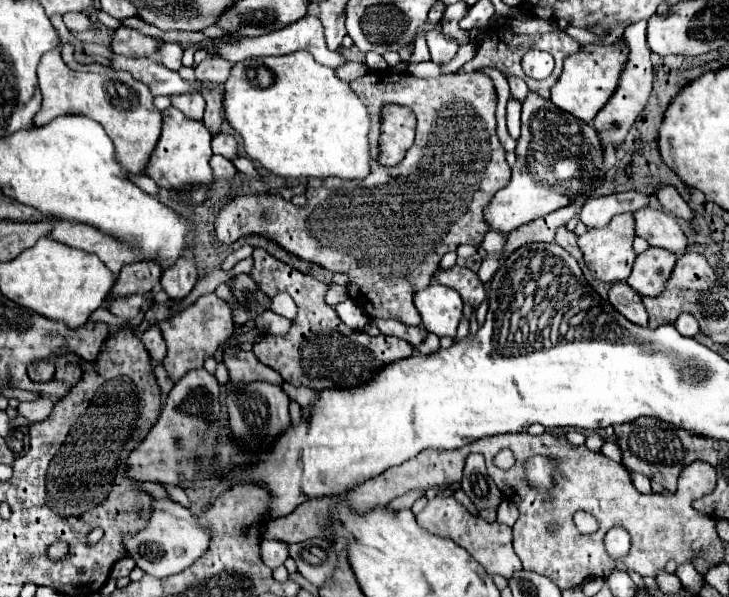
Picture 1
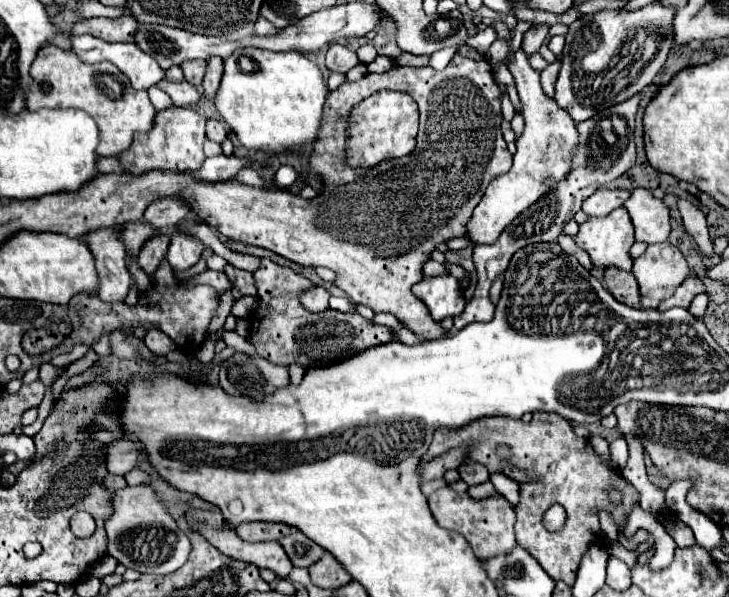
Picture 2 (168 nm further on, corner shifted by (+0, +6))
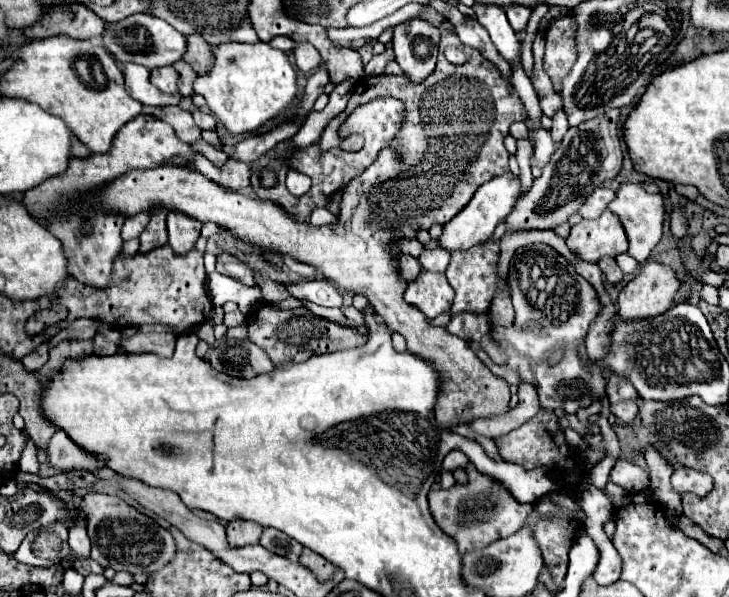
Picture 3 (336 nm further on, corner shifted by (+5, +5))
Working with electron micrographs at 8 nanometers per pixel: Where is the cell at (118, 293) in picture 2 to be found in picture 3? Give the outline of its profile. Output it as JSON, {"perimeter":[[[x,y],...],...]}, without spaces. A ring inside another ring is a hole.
{"perimeter":[[[137,116],[115,134],[109,152],[89,154],[87,158],[73,156],[73,162],[69,162],[69,170],[65,170],[61,178],[49,178],[49,182],[41,182],[37,190],[27,190],[25,194],[21,194],[23,204],[41,218],[45,218],[45,228],[53,232],[57,240],[61,240],[69,276],[83,284],[99,288],[109,284],[113,260],[123,246],[121,226],[125,222],[125,216],[117,212],[107,212],[99,204],[93,204],[95,194],[105,184],[131,170],[157,168],[161,166],[161,162],[165,164],[177,154],[191,162],[195,150],[191,148],[191,144],[181,142],[167,122],[153,116]]]}

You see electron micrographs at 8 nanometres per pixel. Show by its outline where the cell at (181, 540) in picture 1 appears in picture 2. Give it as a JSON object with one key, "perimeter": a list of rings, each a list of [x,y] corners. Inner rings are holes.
{"perimeter":[[[136,485],[116,491],[114,513],[106,521],[108,555],[128,569],[140,573],[166,575],[182,567],[192,551],[190,539],[180,531],[176,519],[168,513],[166,503],[150,485]]]}

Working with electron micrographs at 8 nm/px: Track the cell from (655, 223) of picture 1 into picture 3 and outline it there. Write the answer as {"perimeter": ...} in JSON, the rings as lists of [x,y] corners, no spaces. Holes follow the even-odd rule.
{"perimeter":[[[623,184],[617,190],[613,202],[609,204],[609,210],[619,216],[621,224],[623,224],[623,228],[627,232],[627,238],[629,238],[629,254],[637,262],[645,262],[649,258],[651,250],[661,240],[661,232],[663,232],[665,210],[663,210],[663,198],[661,198],[661,194],[649,194],[639,184]]]}

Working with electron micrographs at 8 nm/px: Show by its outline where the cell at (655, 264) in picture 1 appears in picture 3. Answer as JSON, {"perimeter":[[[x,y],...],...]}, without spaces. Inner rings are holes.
{"perimeter":[[[647,262],[641,266],[641,272],[619,292],[617,314],[621,320],[641,320],[665,314],[671,308],[679,284],[681,282],[671,268]]]}

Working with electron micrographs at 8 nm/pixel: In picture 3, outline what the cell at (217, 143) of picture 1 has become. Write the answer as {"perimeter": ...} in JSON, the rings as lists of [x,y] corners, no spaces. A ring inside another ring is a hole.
{"perimeter":[[[195,108],[193,112],[193,118],[195,118],[195,124],[201,128],[201,130],[215,130],[215,116],[211,116],[209,112],[201,110],[201,108]]]}

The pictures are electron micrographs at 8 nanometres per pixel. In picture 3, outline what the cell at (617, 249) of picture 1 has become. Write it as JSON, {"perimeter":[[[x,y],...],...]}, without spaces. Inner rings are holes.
{"perimeter":[[[605,210],[597,220],[581,220],[571,226],[567,246],[585,262],[597,262],[601,256],[619,256],[627,252],[627,236],[621,220]]]}

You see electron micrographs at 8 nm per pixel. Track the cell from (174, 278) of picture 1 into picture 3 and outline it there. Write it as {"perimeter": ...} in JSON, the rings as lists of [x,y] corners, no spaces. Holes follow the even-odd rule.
{"perimeter":[[[171,210],[167,216],[167,230],[169,230],[169,246],[175,254],[187,254],[195,248],[195,242],[201,232],[201,222],[189,218],[185,214],[177,214]]]}

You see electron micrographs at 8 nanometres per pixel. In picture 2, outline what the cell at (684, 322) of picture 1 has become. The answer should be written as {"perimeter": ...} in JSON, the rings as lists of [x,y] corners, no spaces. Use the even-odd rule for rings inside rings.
{"perimeter":[[[702,293],[702,295],[698,295],[698,297],[694,297],[694,301],[690,303],[690,307],[688,307],[688,311],[694,315],[694,317],[702,317],[704,315],[704,311],[706,311],[706,305],[708,305],[708,295],[706,293]]]}

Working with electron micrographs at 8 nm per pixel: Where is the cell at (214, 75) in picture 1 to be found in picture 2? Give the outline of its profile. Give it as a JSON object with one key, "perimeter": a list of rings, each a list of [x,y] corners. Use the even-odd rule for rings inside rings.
{"perimeter":[[[194,59],[194,61],[184,61],[180,67],[182,67],[182,71],[184,71],[186,81],[192,83],[192,85],[198,85],[198,83],[202,81],[204,73],[206,73],[206,61],[198,61],[198,59]]]}

